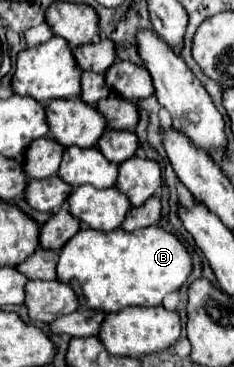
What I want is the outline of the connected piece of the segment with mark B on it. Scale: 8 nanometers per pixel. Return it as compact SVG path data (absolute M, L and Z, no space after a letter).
M148 226L132 234L122 228L112 232L80 228L60 250L56 280L76 286L88 308L118 312L128 306L160 306L166 294L176 292L186 282L190 270L192 260L186 248L160 226Z

